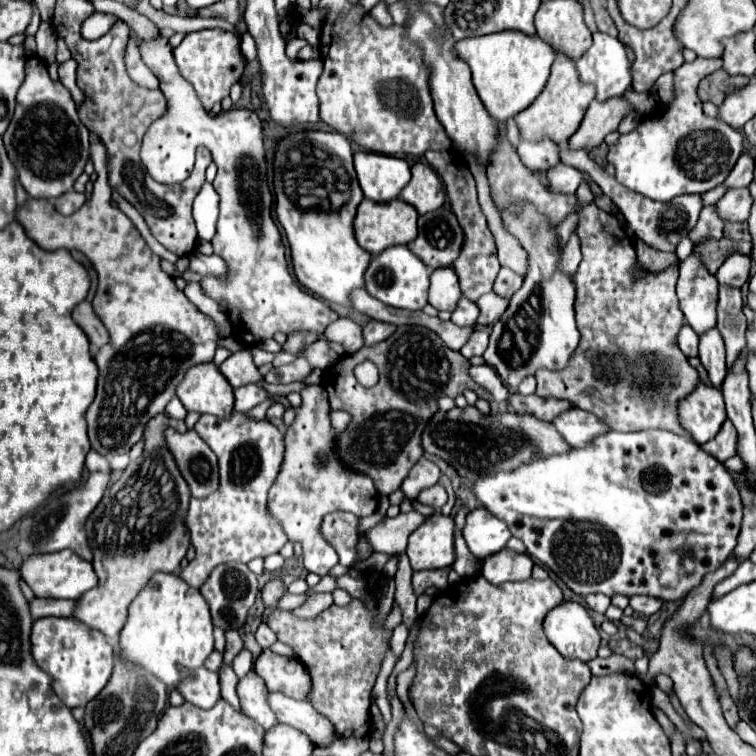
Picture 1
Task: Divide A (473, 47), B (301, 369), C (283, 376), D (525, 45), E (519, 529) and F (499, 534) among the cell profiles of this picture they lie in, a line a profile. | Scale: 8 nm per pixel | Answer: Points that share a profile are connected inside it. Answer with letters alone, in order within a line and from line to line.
A D
B C
E
F

